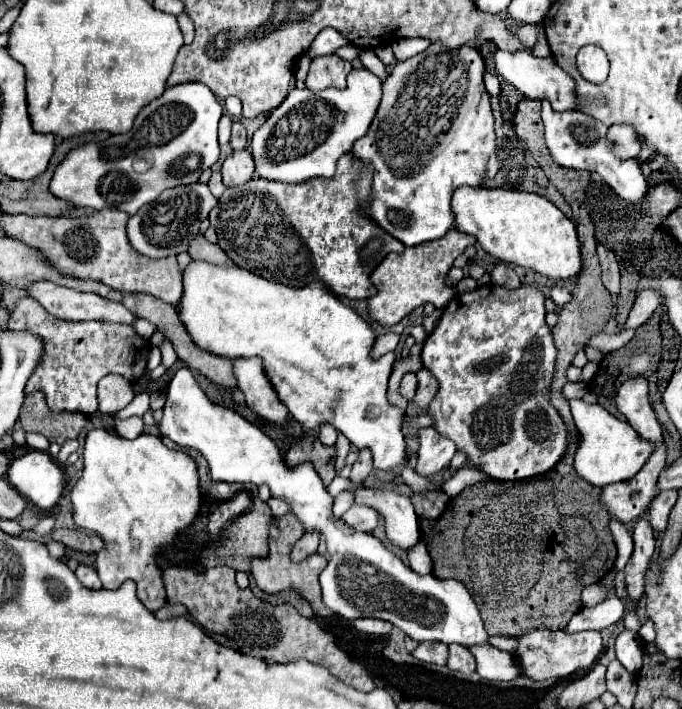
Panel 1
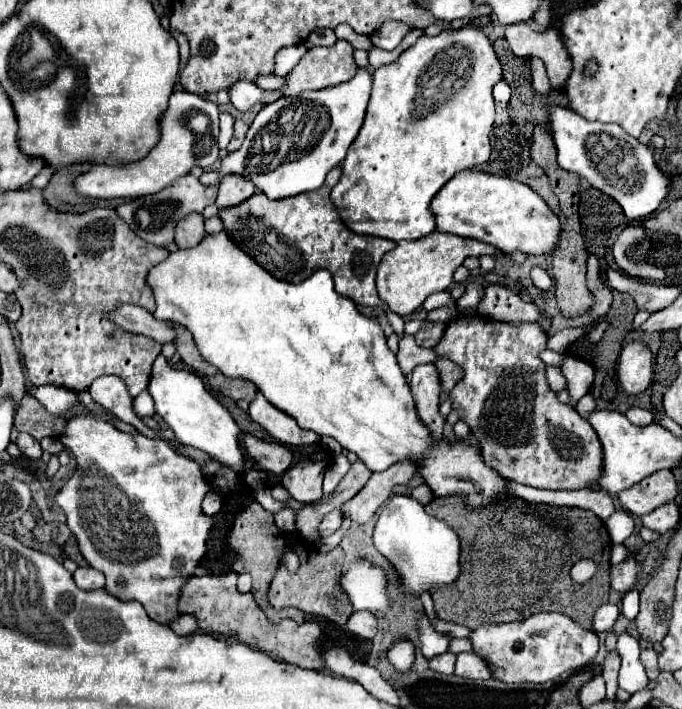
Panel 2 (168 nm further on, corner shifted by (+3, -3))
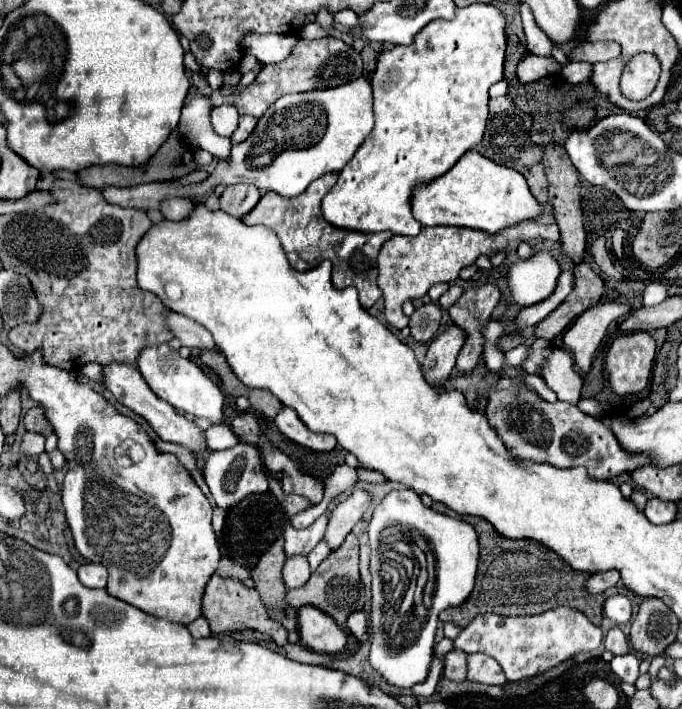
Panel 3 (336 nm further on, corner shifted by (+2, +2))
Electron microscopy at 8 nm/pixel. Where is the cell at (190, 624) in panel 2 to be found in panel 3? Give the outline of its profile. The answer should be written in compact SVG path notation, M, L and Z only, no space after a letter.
M198 617L196 621L192 621L188 625L188 629L194 637L208 637L210 635L210 627L208 627L208 621L204 617Z

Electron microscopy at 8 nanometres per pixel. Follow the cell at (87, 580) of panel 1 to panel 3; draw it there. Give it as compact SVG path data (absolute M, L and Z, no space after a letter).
M86 563L86 565L80 565L78 569L78 579L86 587L106 587L106 577L108 573L104 565L98 565L98 563Z

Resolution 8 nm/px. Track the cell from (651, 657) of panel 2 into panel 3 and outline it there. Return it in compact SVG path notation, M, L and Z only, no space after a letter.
M614 625L606 637L604 637L604 645L608 651L612 651L614 655L623 655L628 653L628 639L626 635L622 633L622 629L618 625Z

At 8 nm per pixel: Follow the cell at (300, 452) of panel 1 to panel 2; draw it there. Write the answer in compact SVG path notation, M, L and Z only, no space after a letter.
M301 460L283 474L283 486L299 502L317 502L323 496L321 484L325 468L325 460Z

